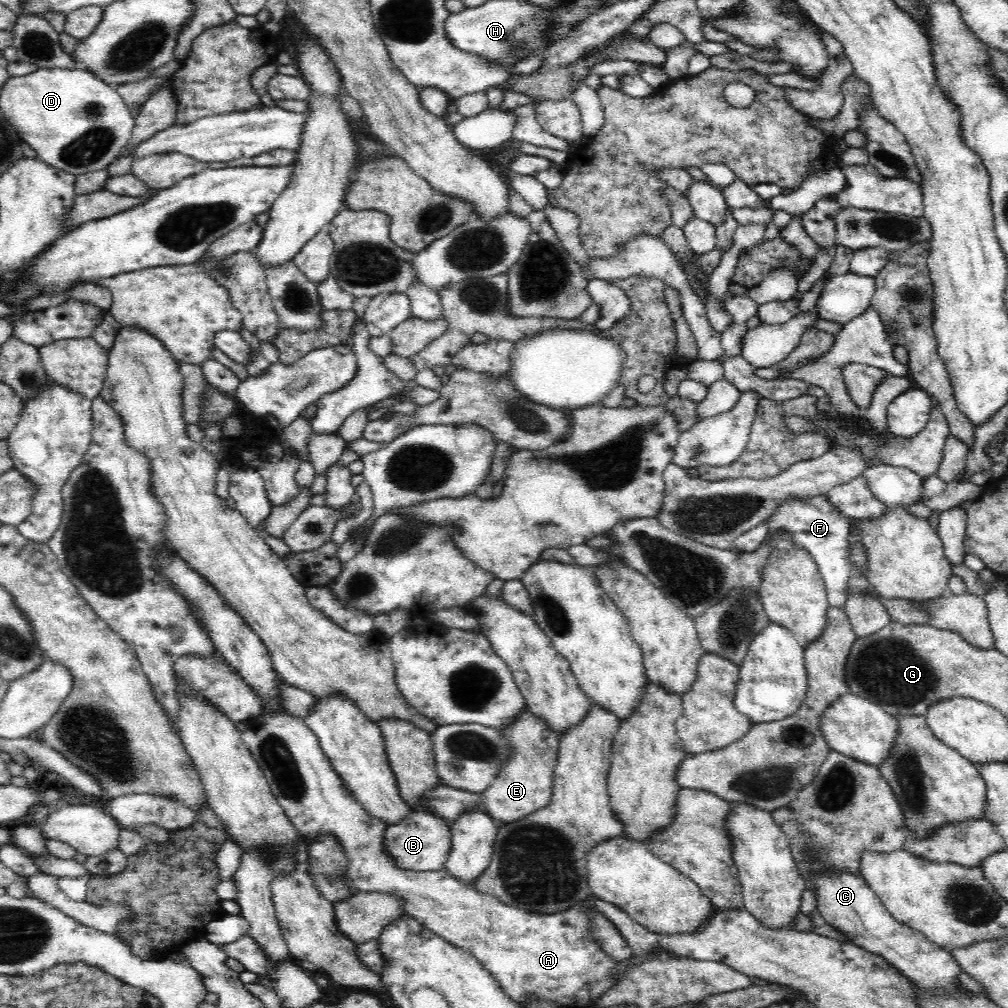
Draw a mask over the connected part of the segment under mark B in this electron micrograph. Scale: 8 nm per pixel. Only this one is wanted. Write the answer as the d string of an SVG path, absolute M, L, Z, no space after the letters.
M412 810L400 822L388 825L384 838L397 864L408 870L442 870L451 851L450 822L428 810Z

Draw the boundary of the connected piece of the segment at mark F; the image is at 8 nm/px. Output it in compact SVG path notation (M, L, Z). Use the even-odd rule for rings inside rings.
M826 495L810 500L788 500L769 520L771 530L786 529L794 537L794 543L812 555L824 580L829 604L845 608L848 583L857 573L850 552L852 520L835 510Z

